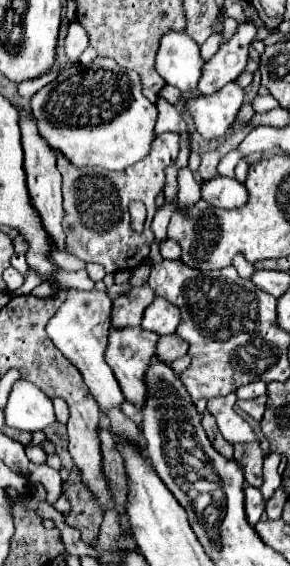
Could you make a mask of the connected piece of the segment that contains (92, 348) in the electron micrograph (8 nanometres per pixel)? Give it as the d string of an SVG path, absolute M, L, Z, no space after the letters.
M68 289L68 297L64 305L58 309L58 313L50 319L46 331L56 349L82 373L84 383L88 385L92 397L100 405L100 411L110 419L110 433L116 437L116 441L130 441L136 447L144 449L146 443L140 439L140 427L122 413L122 403L124 395L118 387L118 381L110 369L110 365L104 359L104 351L108 345L108 331L110 331L110 311L112 303L106 291L78 291L78 289Z

